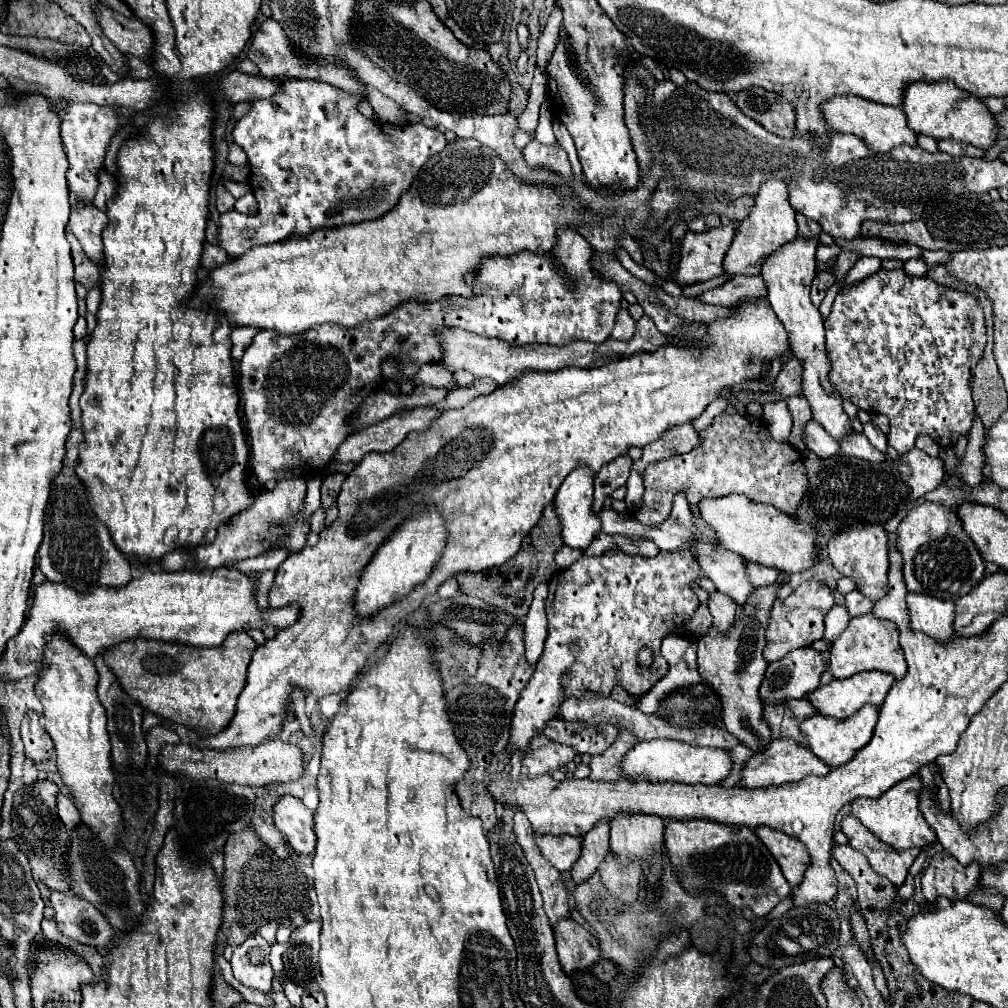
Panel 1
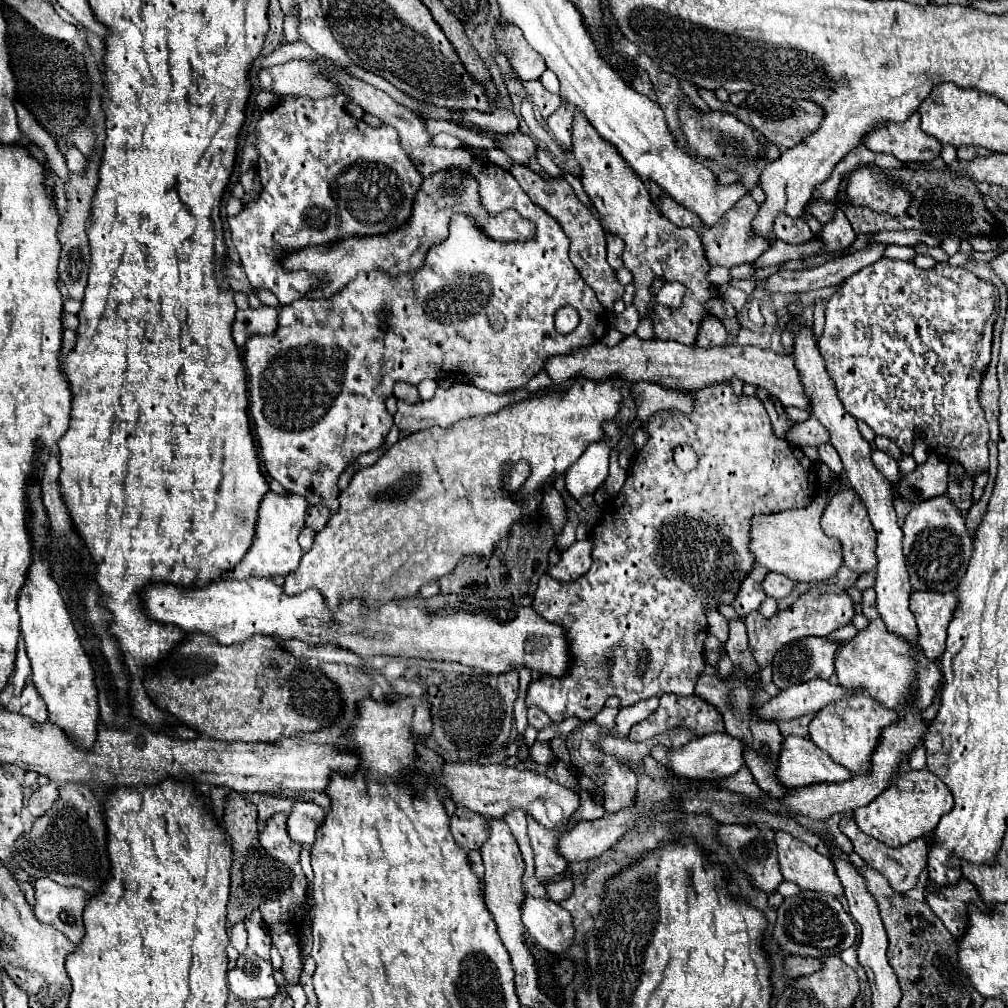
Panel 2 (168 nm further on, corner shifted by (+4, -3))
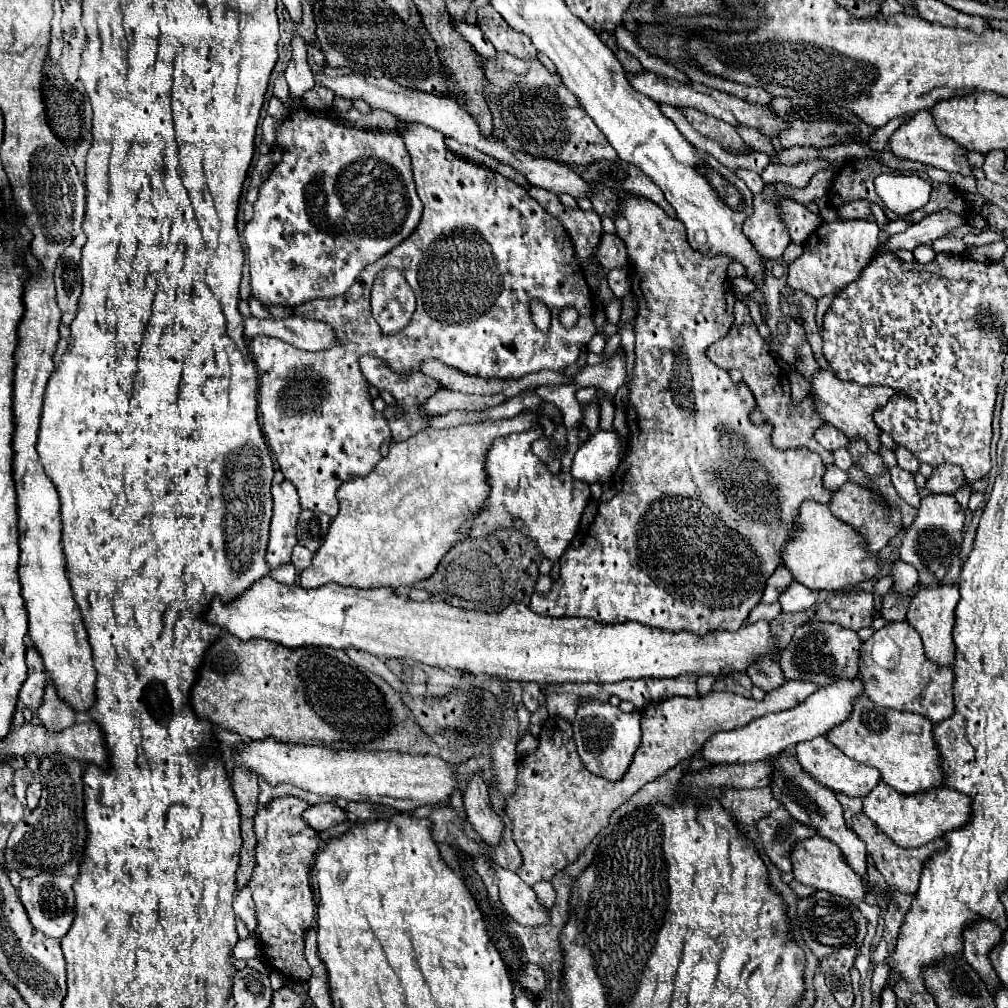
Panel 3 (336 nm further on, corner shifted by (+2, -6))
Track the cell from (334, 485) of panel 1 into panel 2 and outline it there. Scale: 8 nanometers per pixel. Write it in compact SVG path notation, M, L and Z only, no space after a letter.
M322 503L310 505L308 511L306 511L306 527L312 529L314 533L318 533L326 525L328 517L330 517L330 511Z

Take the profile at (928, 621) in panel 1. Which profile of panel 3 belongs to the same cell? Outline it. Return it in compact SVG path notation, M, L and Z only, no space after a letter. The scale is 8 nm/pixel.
M944 584L944 586L932 586L932 588L920 588L916 596L910 600L906 622L920 634L924 642L926 658L932 660L938 666L950 666L954 658L954 646L952 646L952 626L954 626L954 610L960 600L958 584Z

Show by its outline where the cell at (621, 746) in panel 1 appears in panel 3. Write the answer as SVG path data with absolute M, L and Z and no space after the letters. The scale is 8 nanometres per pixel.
M538 882L534 886L534 890L536 890L536 896L540 898L540 904L544 904L548 908L554 906L554 902L556 902L556 890L554 890L554 886L550 882Z

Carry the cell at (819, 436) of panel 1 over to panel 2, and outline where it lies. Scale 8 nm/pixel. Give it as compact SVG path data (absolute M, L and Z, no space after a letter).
M830 443L820 445L820 447L818 447L818 453L820 453L820 461L824 461L836 475L842 473L842 461L840 461L836 449L834 449Z

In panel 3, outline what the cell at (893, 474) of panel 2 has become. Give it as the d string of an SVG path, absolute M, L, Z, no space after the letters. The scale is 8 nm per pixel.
M900 466L888 468L888 472L890 472L890 476L892 476L892 484L894 484L896 492L900 494L900 498L902 498L904 502L908 502L910 506L918 508L922 498L920 498L920 492L918 492L916 484L914 484L914 476L912 476L910 472L902 470Z

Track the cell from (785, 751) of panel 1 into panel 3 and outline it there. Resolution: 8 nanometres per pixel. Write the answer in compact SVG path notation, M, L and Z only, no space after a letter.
M818 736L810 742L800 742L796 746L796 756L798 756L798 762L802 764L802 768L806 770L806 774L810 774L816 782L828 786L834 792L842 792L846 796L864 798L880 782L880 774L876 770L872 770L870 766L858 764L852 758L846 758L846 754L836 750L824 736Z

